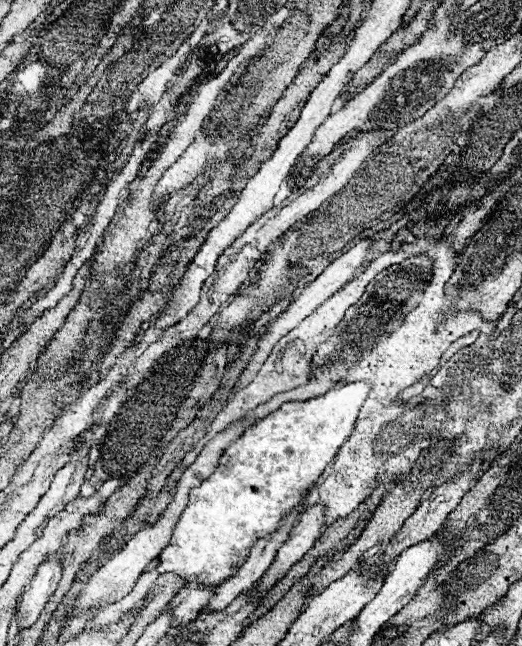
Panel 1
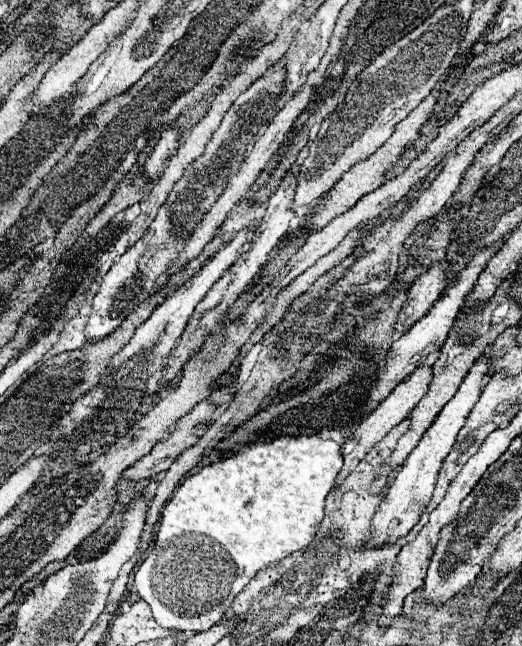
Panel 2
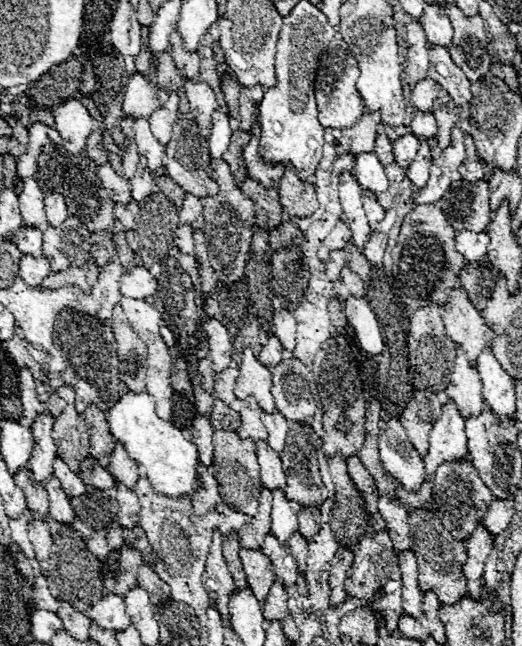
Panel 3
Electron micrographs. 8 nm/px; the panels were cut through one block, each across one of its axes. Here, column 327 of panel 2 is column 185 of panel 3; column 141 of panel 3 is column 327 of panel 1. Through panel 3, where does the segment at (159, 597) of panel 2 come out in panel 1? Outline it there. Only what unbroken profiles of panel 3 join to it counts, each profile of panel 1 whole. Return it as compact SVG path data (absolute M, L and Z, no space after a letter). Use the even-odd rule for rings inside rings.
M350 382L330 390L324 396L310 398L304 402L284 402L276 412L260 418L240 440L232 442L220 458L218 468L210 478L206 478L194 492L190 492L190 502L180 514L172 540L160 554L158 572L174 572L188 582L198 580L206 584L218 584L234 576L242 566L254 540L274 532L284 514L300 502L300 496L306 488L312 488L320 476L328 470L340 446L348 440L354 430L356 416L370 392L368 382Z

